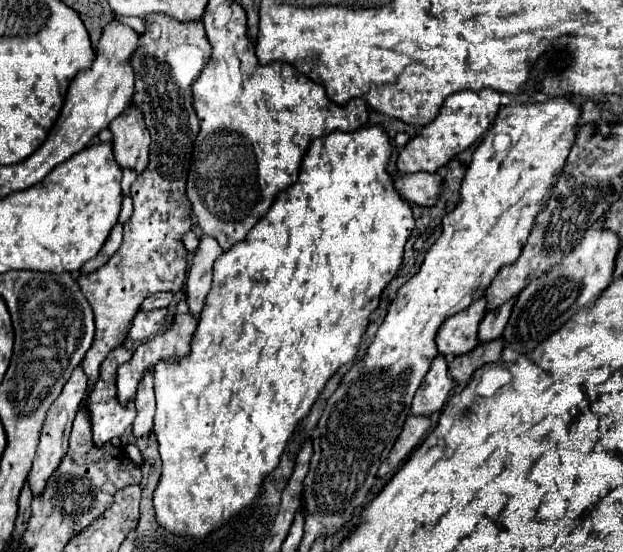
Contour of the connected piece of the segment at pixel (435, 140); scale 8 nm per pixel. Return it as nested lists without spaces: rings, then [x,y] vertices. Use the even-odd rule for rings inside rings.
[[[480,89],[480,91],[458,91],[450,95],[438,117],[426,125],[414,139],[408,141],[408,145],[400,151],[398,155],[398,171],[400,173],[416,173],[416,171],[426,171],[426,173],[436,173],[438,167],[446,165],[452,157],[468,149],[478,137],[482,137],[488,127],[494,123],[496,113],[500,109],[500,93],[492,89]]]

